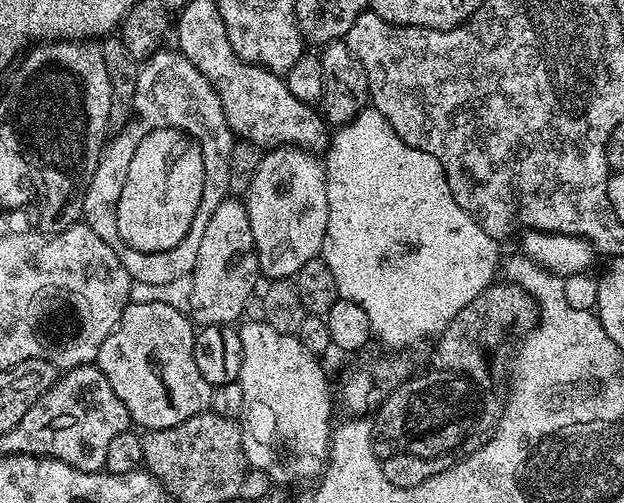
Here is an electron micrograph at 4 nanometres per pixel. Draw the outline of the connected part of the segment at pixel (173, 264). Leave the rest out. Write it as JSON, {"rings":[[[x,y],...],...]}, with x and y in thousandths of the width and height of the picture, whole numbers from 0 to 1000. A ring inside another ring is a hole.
{"rings":[[[256,101],[247,105],[244,113],[234,115],[231,129],[236,131],[226,141],[221,139],[220,145],[216,189],[242,189],[242,185],[252,189],[252,181],[255,181],[255,189],[258,185],[264,185],[264,189],[290,185],[290,193],[306,189],[316,197],[316,209],[325,221],[325,237],[329,237],[325,245],[335,249],[335,256],[341,264],[338,272],[345,280],[348,308],[332,312],[329,322],[329,388],[322,388],[322,414],[316,419],[316,435],[309,435],[306,463],[296,467],[296,475],[290,475],[290,483],[284,491],[277,491],[271,499],[239,503],[234,509],[226,499],[213,499],[213,491],[202,487],[188,467],[188,396],[194,396],[194,372],[200,372],[207,316],[213,316],[213,300],[220,292],[220,284],[226,284],[226,276],[240,272],[250,249],[261,249],[261,241],[274,241],[274,233],[280,233],[280,225],[274,225],[274,217],[242,217],[242,225],[229,225],[229,217],[213,217],[213,231],[208,235],[212,241],[205,245],[204,256],[194,258],[184,274],[179,270],[167,286],[165,302],[159,306],[159,322],[152,326],[152,338],[136,362],[136,374],[130,386],[130,431],[133,423],[131,437],[149,459],[149,467],[168,475],[168,483],[175,483],[175,491],[181,491],[188,515],[194,515],[194,523],[204,529],[212,561],[261,565],[292,559],[313,535],[316,499],[322,491],[319,471],[329,467],[335,427],[341,427],[341,419],[348,419],[348,412],[367,384],[364,358],[367,356],[367,300],[373,286],[373,266],[361,237],[348,181],[333,165],[329,149],[322,149],[316,141],[316,133],[309,133],[309,125],[303,125],[303,117],[296,117],[292,105]]]}

